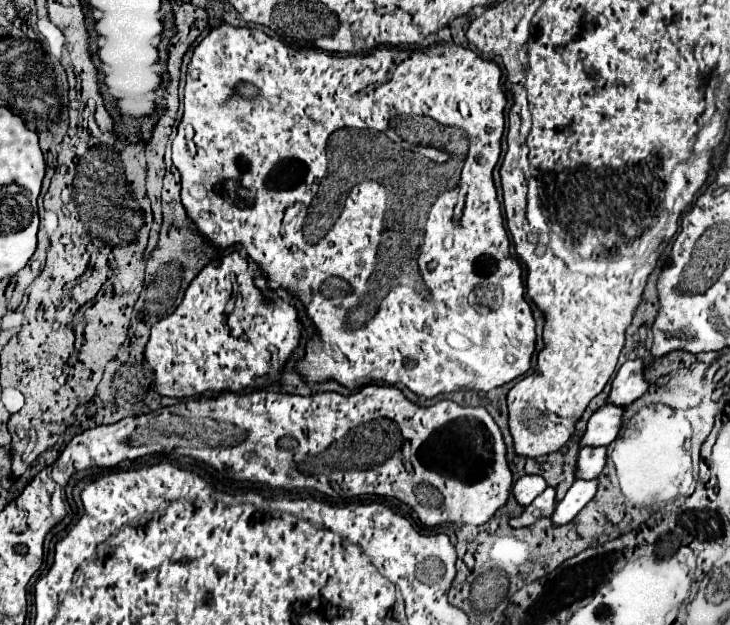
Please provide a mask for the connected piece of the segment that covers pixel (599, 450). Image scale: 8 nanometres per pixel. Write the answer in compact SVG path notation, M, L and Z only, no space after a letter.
M588 446L582 448L578 454L578 470L576 470L576 478L596 478L600 474L600 470L604 470L606 466L606 448L604 446Z

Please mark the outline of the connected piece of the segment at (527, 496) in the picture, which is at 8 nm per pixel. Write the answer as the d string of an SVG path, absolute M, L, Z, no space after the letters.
M526 474L526 476L522 476L522 478L514 484L512 490L514 490L516 500L518 500L520 504L528 506L528 504L536 498L536 494L542 494L542 492L544 492L546 486L548 486L548 484L546 484L546 480L544 480L542 476Z

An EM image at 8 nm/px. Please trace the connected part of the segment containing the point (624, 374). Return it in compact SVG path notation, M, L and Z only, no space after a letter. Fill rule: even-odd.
M642 358L628 360L616 372L608 402L614 402L618 406L628 406L634 400L638 400L648 388L650 382L646 378L646 362Z

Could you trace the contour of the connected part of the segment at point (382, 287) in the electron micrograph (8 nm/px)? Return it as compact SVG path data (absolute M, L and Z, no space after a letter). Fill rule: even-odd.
M218 26L196 46L186 70L186 88L184 88L182 126L188 124L188 156L186 154L172 156L174 166L182 174L182 204L186 206L188 216L196 222L196 228L206 240L214 242L220 248L226 248L230 244L242 244L246 252L250 254L250 258L262 266L262 272L268 276L268 286L272 290L278 290L280 286L288 288L294 296L298 296L304 302L310 320L316 324L320 332L318 340L322 342L320 353L314 352L313 342L309 342L304 360L296 366L296 370L304 376L304 380L324 382L332 378L332 380L338 380L342 386L354 390L370 382L388 384L388 378L396 378L392 386L404 384L414 394L432 398L440 392L454 392L460 388L488 392L528 372L530 358L534 352L534 342L536 342L536 332L534 332L536 324L532 318L530 304L524 298L522 268L516 258L510 258L510 240L504 230L500 204L496 200L496 186L492 180L492 170L500 156L500 138L504 132L506 96L500 86L500 78L502 78L502 72L498 64L456 44L436 44L424 50L398 50L398 48L380 50L378 48L372 54L364 54L364 56L360 54L334 56L334 54L324 54L324 52L314 52L314 50L294 50L294 48L290 50L278 38L272 38L256 28ZM242 80L252 82L256 88L260 88L260 94L254 100L246 100L238 96L236 92L232 96L234 86ZM340 128L362 130L362 140L356 140L356 144L354 140L344 140L344 144L348 146L344 146L344 160L340 158L338 162L342 164L338 170L360 170L360 174L368 174L368 178L364 178L364 182L356 182L356 186L340 186L340 182L332 182L332 178L328 178L328 140ZM200 176L206 176L206 188L208 188L208 196L202 196L204 210L194 208L194 204L198 204L200 200L198 192L202 190L198 188L202 186ZM458 196L464 196L464 210L462 210L460 222L452 222L452 210L458 202ZM296 202L302 204L300 212L286 226L282 226L286 208L294 206ZM446 238L452 238L450 248L444 248L442 244L446 242Z

